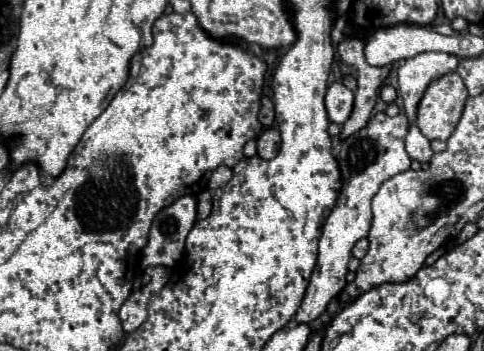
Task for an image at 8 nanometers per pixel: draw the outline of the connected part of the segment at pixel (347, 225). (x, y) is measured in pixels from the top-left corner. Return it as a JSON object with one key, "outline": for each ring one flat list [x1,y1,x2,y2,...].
{"outline":[[401,111,395,117,389,117,385,113,377,113,371,117,371,121,357,131,355,135,341,141,341,151,337,155,337,163,341,169,341,193,337,197,337,203,327,217,323,225,323,235,319,239,319,257,317,265,313,269,307,293,301,301,301,307,297,309,295,323,311,323,315,321,329,305,333,297,337,297,345,285,347,285,347,263,351,259,353,245,367,237,371,227,371,199,379,191,379,187,393,175,403,173,409,169,411,159,405,151,405,135,409,129,409,121,405,119,405,113]]}

